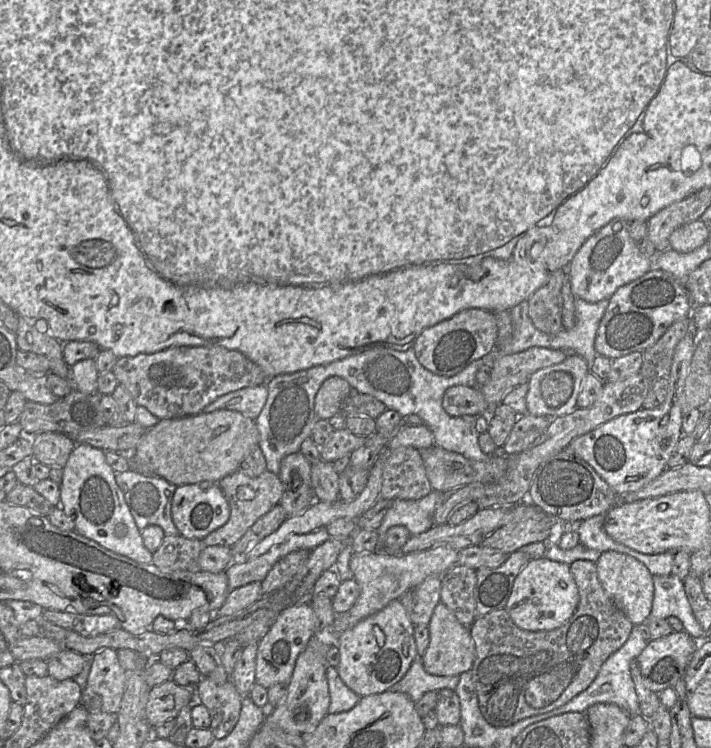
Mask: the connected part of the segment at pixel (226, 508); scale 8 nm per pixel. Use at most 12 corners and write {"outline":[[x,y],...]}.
{"outline":[[218,484],[180,485],[171,515],[203,540],[229,520]]}

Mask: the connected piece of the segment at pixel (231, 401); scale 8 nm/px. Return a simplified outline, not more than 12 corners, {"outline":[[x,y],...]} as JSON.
{"outline":[[266,384],[218,397],[203,409],[237,411],[255,420],[268,396]]}

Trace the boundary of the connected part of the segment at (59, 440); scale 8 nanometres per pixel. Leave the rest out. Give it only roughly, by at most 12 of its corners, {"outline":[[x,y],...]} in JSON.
{"outline":[[55,432],[31,437],[35,462],[64,468],[77,445]]}

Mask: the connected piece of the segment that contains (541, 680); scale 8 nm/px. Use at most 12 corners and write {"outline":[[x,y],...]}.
{"outline":[[596,564],[562,626],[477,617],[480,711],[507,727],[566,704],[622,647],[631,621]]}

